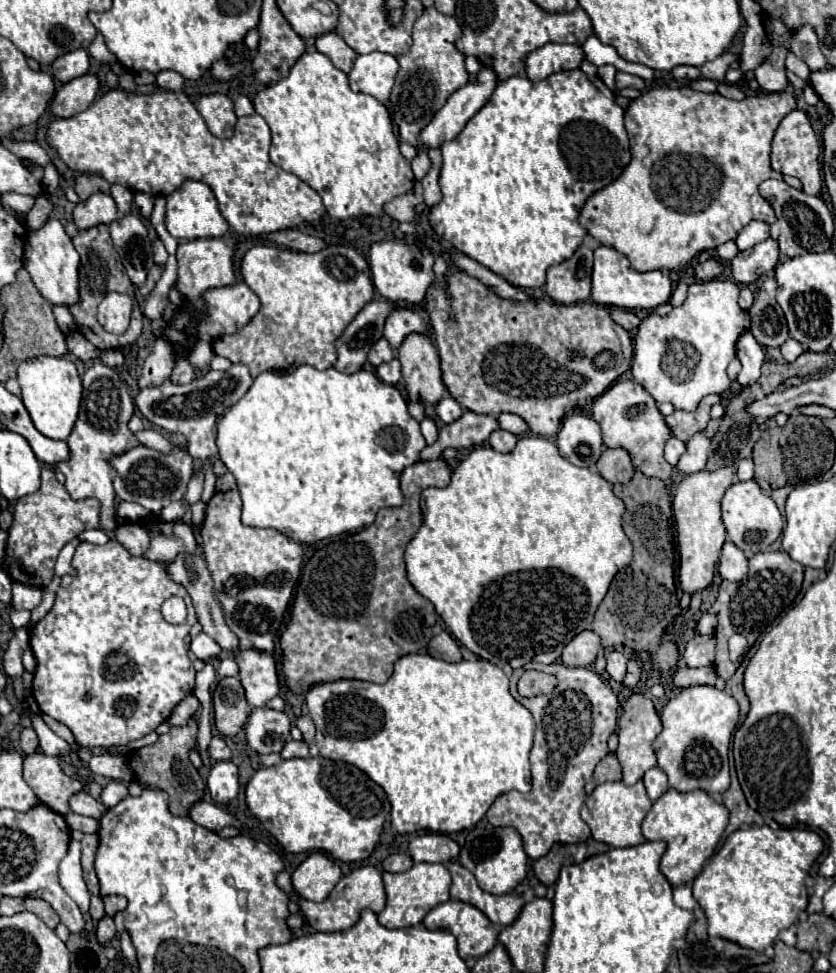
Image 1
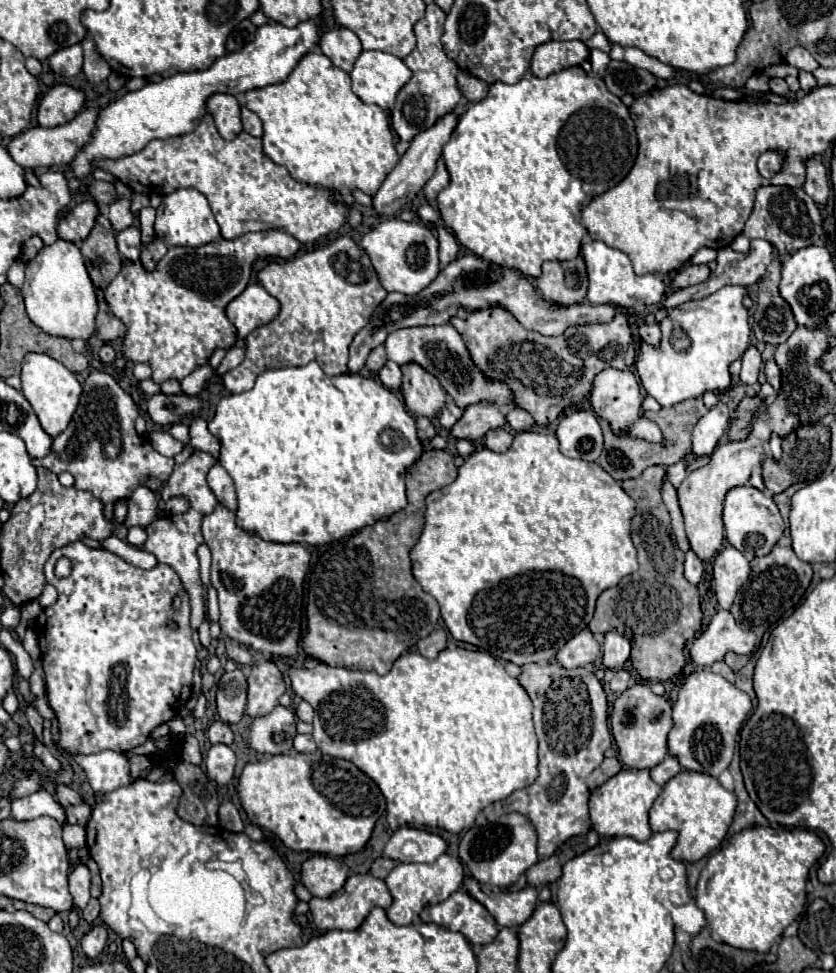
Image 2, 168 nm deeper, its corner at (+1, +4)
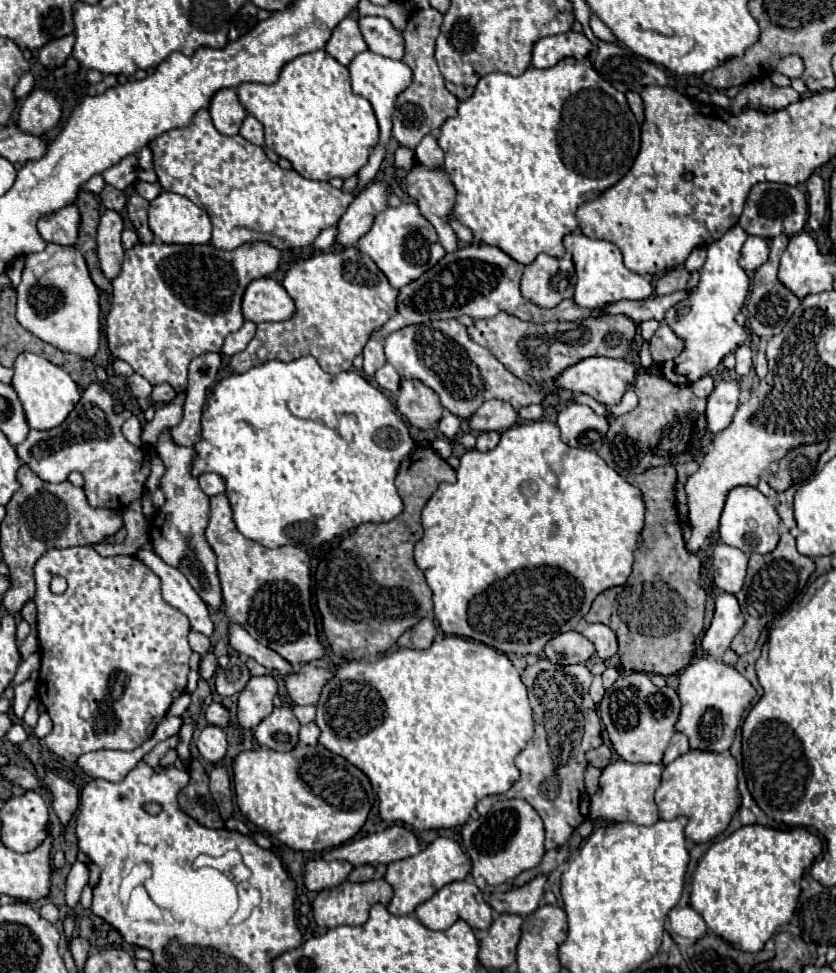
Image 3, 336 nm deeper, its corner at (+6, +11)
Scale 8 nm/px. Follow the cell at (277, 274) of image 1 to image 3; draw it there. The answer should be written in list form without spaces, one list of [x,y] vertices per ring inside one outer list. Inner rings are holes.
[[[353,247],[341,249],[341,251],[315,253],[313,257],[295,263],[285,273],[285,279],[281,283],[295,301],[295,307],[297,307],[295,315],[291,319],[279,321],[279,323],[259,323],[257,333],[251,339],[251,343],[247,345],[247,349],[233,355],[233,359],[231,359],[233,371],[245,373],[247,369],[261,365],[265,361],[271,361],[271,359],[289,363],[289,361],[295,361],[305,355],[315,357],[317,363],[321,365],[321,369],[325,369],[325,373],[349,371],[353,367],[353,359],[357,355],[361,355],[365,343],[373,337],[373,333],[379,331],[381,325],[385,325],[385,321],[389,321],[389,317],[393,317],[393,313],[397,313],[397,293],[399,291],[389,285],[387,277],[379,271],[379,267],[371,261],[371,257],[367,257],[365,253],[361,253],[359,249],[353,249]]]

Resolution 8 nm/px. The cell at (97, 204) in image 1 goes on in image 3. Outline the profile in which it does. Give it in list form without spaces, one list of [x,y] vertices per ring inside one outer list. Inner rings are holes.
[[[67,205],[59,211],[53,211],[39,219],[37,231],[41,233],[45,243],[57,245],[73,245],[77,241],[79,229],[79,209],[75,205]]]

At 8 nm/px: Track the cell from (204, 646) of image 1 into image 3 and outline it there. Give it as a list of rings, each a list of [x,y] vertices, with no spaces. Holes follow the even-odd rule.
[[[141,549],[137,553],[137,559],[141,559],[161,579],[163,599],[167,603],[173,603],[173,607],[179,609],[189,619],[191,629],[211,637],[213,635],[213,623],[209,619],[207,605],[201,601],[201,597],[189,585],[187,577],[181,571],[177,571],[175,567],[163,563],[161,557],[157,553],[153,553],[151,549]]]

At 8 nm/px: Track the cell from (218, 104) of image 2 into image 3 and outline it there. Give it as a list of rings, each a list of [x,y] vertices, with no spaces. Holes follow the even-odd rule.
[[[327,51],[305,53],[283,65],[277,83],[241,83],[235,89],[221,89],[209,105],[219,133],[237,135],[247,111],[263,125],[265,143],[287,159],[299,175],[313,181],[355,175],[369,159],[379,141],[377,119],[367,99],[351,93],[349,71]],[[239,95],[239,99],[237,99]],[[241,101],[241,103],[239,103]]]

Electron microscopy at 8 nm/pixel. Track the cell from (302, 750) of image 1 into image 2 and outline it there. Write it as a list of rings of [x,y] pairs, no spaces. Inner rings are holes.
[[[298,734],[294,738],[294,750],[296,752],[314,752],[316,744],[312,740],[312,734]]]

